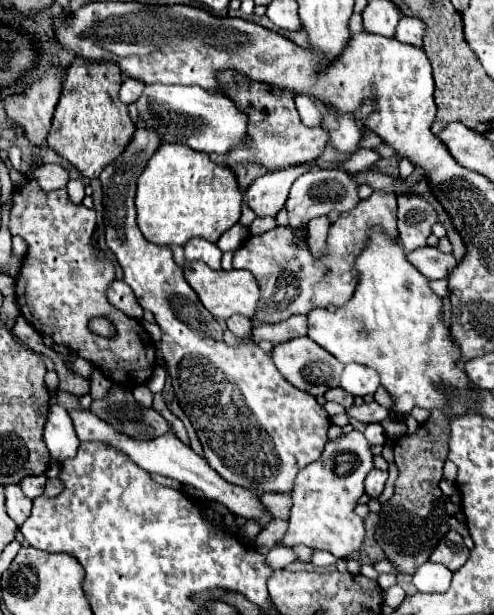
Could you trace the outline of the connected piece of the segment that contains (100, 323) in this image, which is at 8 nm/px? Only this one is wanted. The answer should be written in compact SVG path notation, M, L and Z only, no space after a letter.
M93 318L89 322L89 328L91 328L91 332L95 332L99 336L105 336L105 338L115 338L117 336L115 326L107 318Z

